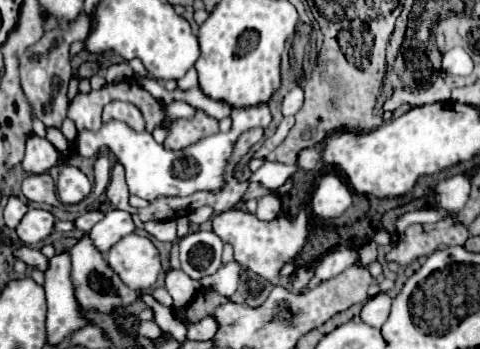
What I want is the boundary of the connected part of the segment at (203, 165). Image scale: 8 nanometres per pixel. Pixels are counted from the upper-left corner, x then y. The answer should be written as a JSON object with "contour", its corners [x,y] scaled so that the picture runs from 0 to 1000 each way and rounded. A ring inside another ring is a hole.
{"contour":[[[540,295],[523,307],[485,307],[481,347],[485,358],[473,381],[448,381],[440,393],[423,393],[423,404],[410,404],[406,415],[394,415],[390,427],[373,427],[373,433],[344,427],[306,375],[285,381],[277,370],[265,370],[260,352],[235,347],[235,370],[165,381],[160,438],[173,450],[202,450],[202,438],[210,438],[215,427],[235,433],[248,467],[260,479],[273,559],[298,564],[306,576],[319,576],[340,559],[398,559],[406,547],[456,547],[465,536],[465,479],[481,444],[494,393],[523,364],[560,358],[565,324],[556,295]]]}

